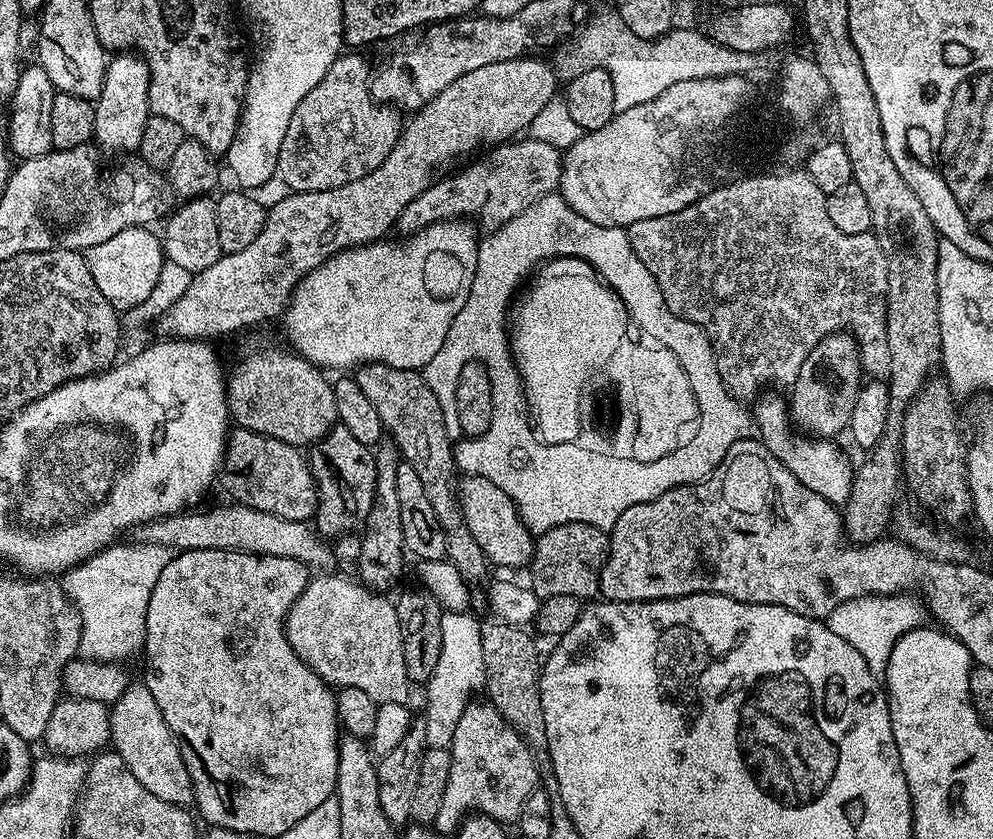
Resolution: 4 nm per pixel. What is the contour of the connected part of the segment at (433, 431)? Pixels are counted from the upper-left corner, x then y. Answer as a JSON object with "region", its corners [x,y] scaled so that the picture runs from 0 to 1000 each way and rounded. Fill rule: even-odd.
{"region":[[[365,434],[358,440],[356,451],[361,460],[365,460],[365,470],[373,474],[377,489],[381,489],[381,498],[385,498],[388,511],[399,527],[406,552],[417,555],[421,570],[425,574],[425,584],[429,584],[429,595],[441,617],[441,627],[445,627],[445,636],[449,641],[450,666],[464,682],[471,694],[483,691],[493,678],[493,670],[485,660],[485,651],[477,646],[477,636],[473,636],[473,627],[469,627],[469,617],[463,607],[461,590],[461,559],[457,542],[457,524],[451,521],[451,510],[447,507],[448,487],[441,479],[437,465],[427,453],[426,447],[418,439],[398,439],[388,434]]]}

